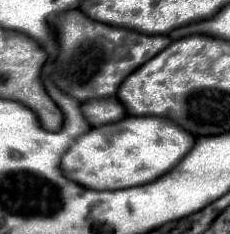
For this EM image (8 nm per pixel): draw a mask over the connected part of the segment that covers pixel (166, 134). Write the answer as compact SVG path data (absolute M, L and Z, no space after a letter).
M127 115L113 125L93 127L81 135L63 155L61 169L69 179L89 189L127 189L145 185L177 167L181 157L193 149L195 139L193 133L181 129L181 125L167 117Z

